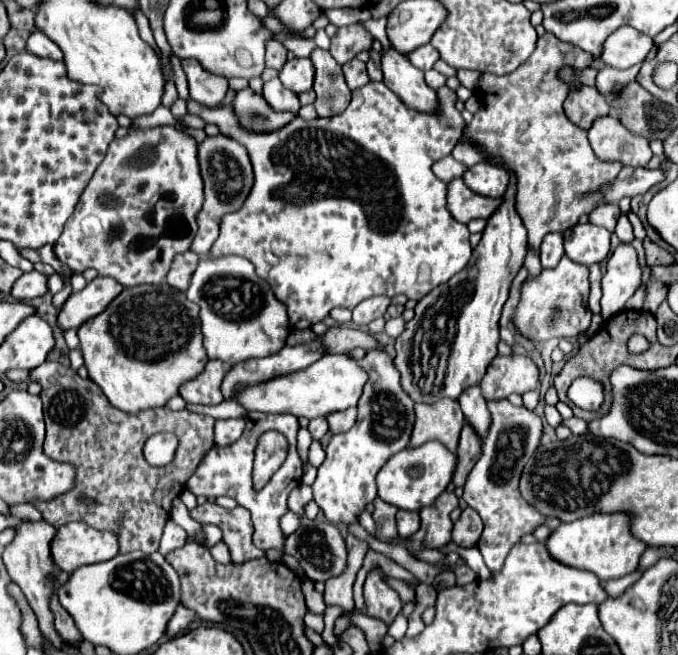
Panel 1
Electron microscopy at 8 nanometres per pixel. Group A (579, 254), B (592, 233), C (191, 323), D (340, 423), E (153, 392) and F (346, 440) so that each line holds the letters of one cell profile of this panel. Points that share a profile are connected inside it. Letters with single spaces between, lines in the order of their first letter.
A B
C E
D
F

